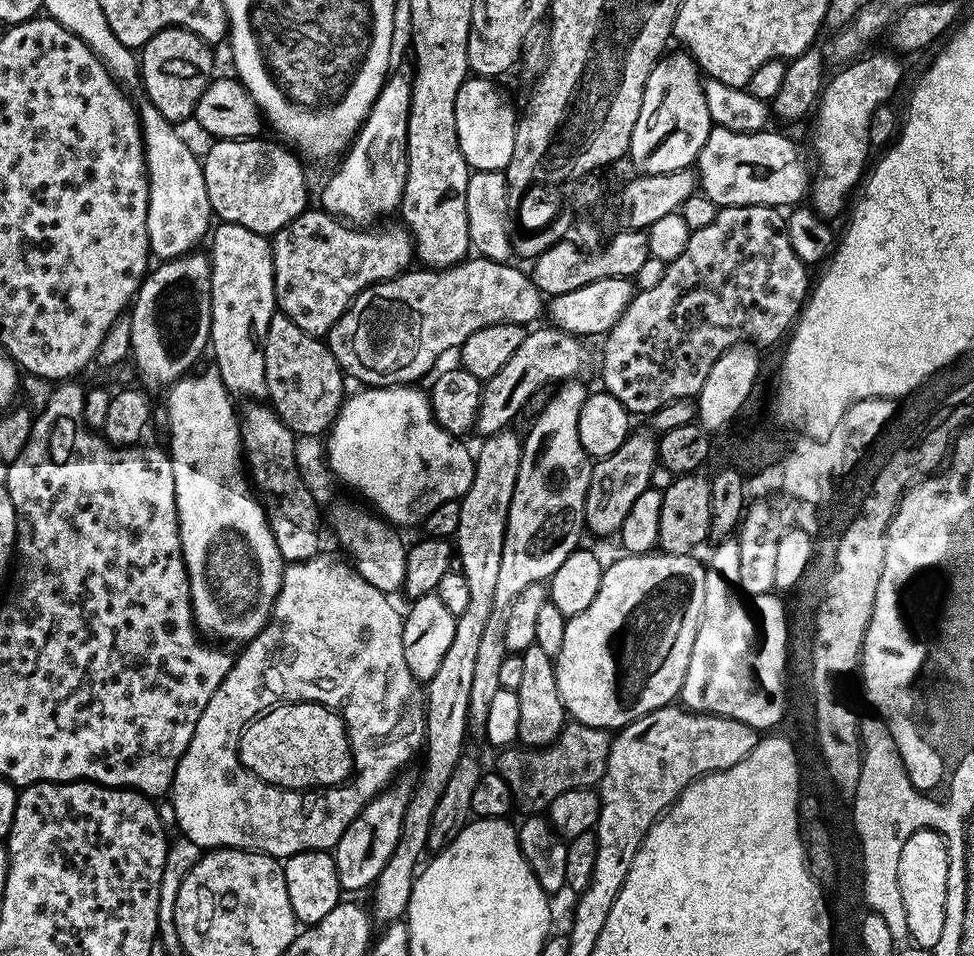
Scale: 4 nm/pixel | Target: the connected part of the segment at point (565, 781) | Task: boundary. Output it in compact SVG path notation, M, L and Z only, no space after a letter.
M568 722L561 730L560 737L545 748L505 747L497 755L501 756L497 758L494 770L499 776L506 778L513 805L517 809L521 808L521 813L544 814L547 813L550 802L558 798L558 794L599 785L610 758L612 737L613 733L609 729Z

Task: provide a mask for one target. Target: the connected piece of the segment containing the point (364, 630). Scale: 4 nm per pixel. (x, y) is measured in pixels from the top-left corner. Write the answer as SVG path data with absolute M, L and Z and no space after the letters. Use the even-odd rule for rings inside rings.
M321 552L312 559L304 563L287 563L284 568L282 586L279 594L275 598L272 607L272 615L269 623L249 641L240 656L233 661L233 666L227 672L226 678L219 684L219 688L214 690L213 697L206 704L206 709L202 710L202 718L198 718L198 726L194 726L194 734L182 754L182 758L176 767L176 773L172 779L170 797L172 796L172 812L176 815L176 824L184 831L184 836L192 844L197 844L200 850L211 850L214 848L246 848L254 852L265 852L267 856L277 858L287 858L299 852L322 852L335 849L336 843L342 838L342 834L354 822L354 818L368 805L373 796L384 791L390 781L401 771L400 767L407 762L408 756L417 755L418 746L424 742L424 709L426 707L426 696L422 691L421 681L412 677L412 671L406 663L405 648L402 642L404 633L403 615L399 613L389 601L389 595L371 586L361 575L357 574L351 563L345 559L338 559L327 552ZM291 701L313 701L324 705L341 713L348 730L349 742L352 750L352 761L354 771L354 781L345 782L336 787L323 787L319 790L292 791L286 788L278 788L276 785L267 784L260 780L244 766L240 761L238 742L242 731L247 725L256 719L260 714L273 708L279 703Z

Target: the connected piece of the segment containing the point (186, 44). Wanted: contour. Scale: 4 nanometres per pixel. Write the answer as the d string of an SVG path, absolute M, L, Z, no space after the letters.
M182 27L163 28L139 49L139 83L144 84L147 103L155 106L164 120L179 122L193 119L198 98L202 98L206 86L214 79L212 52L213 45L207 44L196 32Z

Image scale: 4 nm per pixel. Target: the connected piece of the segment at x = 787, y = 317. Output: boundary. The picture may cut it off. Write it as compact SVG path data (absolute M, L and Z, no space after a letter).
M766 205L721 207L716 213L714 222L710 222L710 226L702 226L693 231L690 242L686 242L686 250L682 250L682 254L678 254L678 258L674 258L666 265L658 286L654 286L653 289L637 291L633 295L630 306L626 306L622 318L618 318L616 325L607 332L605 340L608 341L604 344L604 361L600 364L600 372L604 375L603 391L618 398L618 402L622 402L622 406L629 414L636 415L637 412L640 416L645 415L644 417L678 398L696 397L702 390L702 382L706 382L706 376L710 375L710 366L714 366L714 362L718 362L718 358L722 358L722 354L726 354L726 350L730 350L735 344L745 342L751 342L756 346L776 344L780 339L783 341L789 335L790 329L795 325L810 292L808 272L809 269L798 258L798 254L794 254L794 246L790 246L786 220L779 207Z

